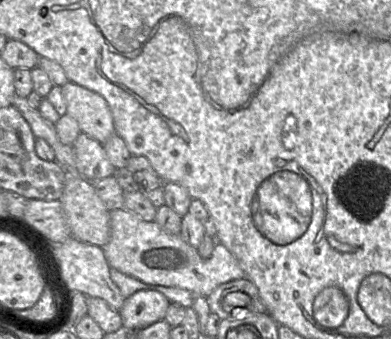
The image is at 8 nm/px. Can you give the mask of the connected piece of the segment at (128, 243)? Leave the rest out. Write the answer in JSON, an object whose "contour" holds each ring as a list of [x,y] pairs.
{"contour":[[[125,208],[111,211],[110,238],[102,249],[113,269],[149,285],[177,287],[194,295],[206,297],[219,285],[245,277],[237,259],[217,240],[212,255],[203,258],[180,235],[169,234],[155,221],[147,222]]]}

